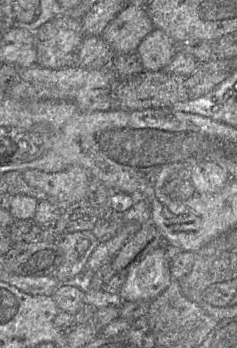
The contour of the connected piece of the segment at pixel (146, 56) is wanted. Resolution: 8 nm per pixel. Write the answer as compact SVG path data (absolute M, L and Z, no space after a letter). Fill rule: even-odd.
M154 29L135 52L144 71L159 71L165 69L177 53L177 43L162 30Z

